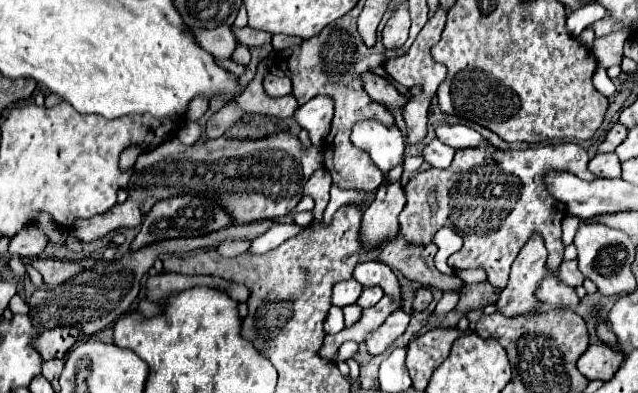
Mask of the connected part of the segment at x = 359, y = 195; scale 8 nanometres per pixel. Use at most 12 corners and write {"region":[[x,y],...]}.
{"region":[[331,188],[331,200],[325,218],[331,220],[343,204],[359,204],[365,198],[361,190]]}

